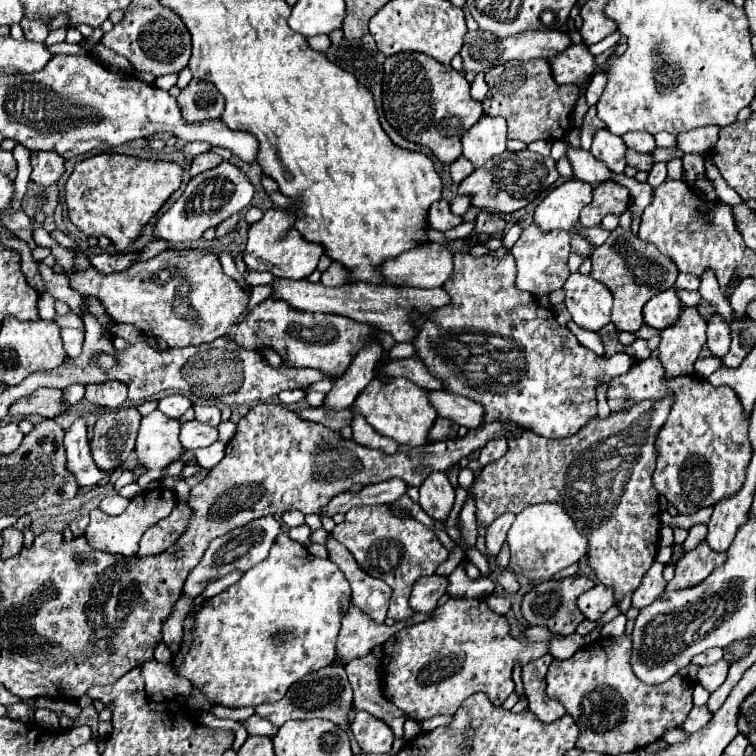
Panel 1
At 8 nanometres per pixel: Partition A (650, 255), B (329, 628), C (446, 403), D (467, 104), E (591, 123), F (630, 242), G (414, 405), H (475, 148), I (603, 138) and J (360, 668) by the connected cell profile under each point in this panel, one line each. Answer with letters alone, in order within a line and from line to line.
A F
B
C
D
E
G
H
I
J

